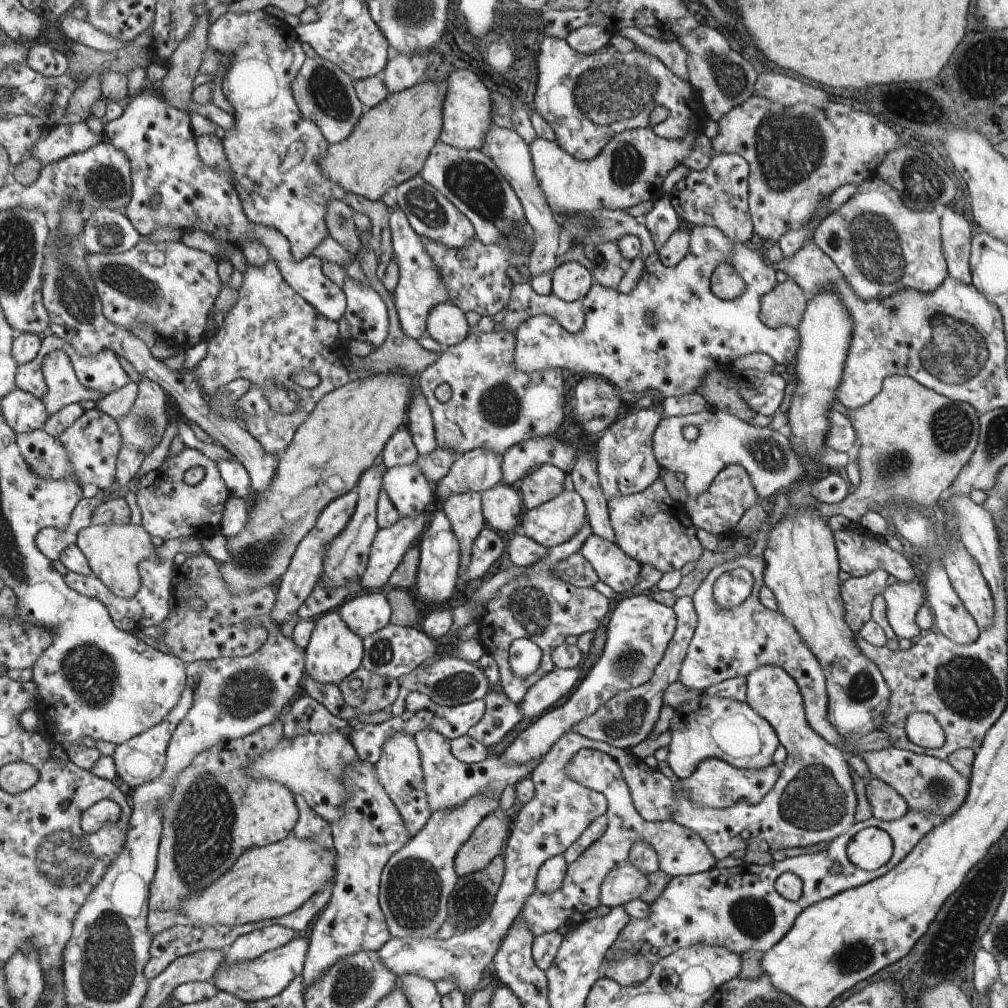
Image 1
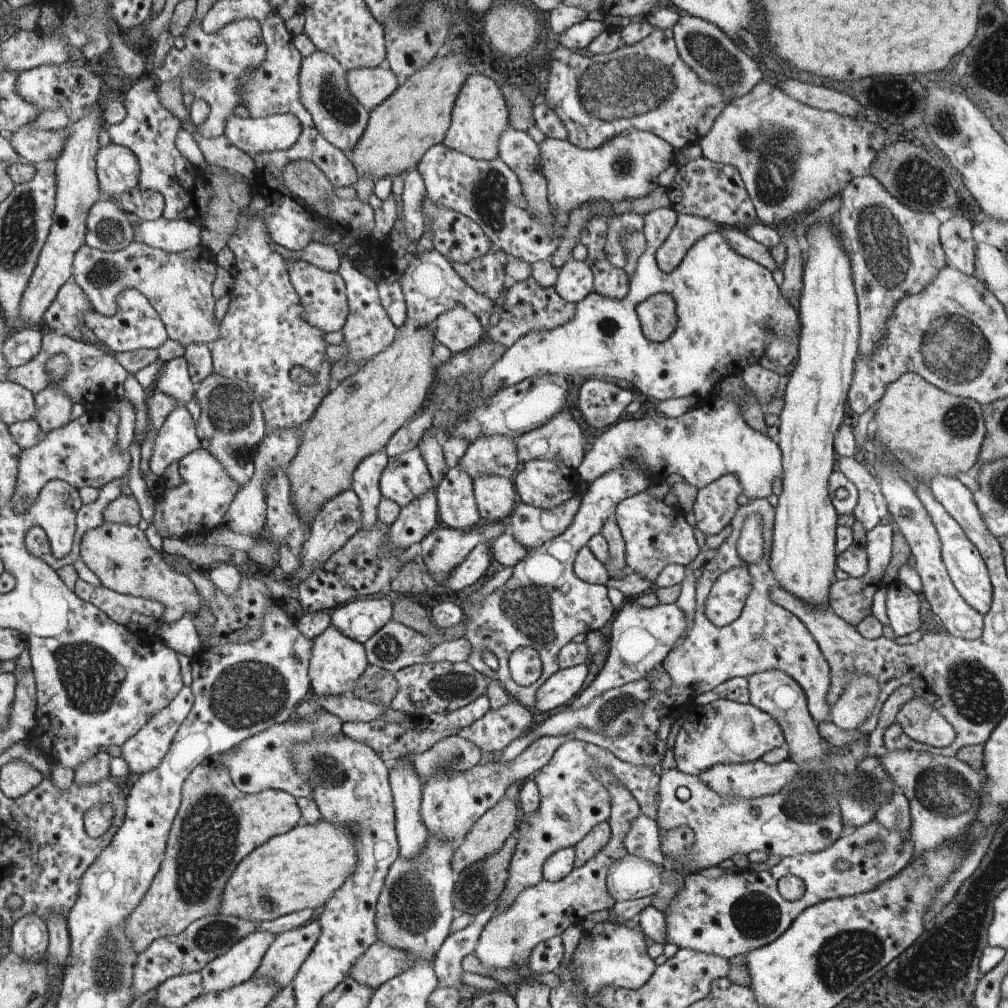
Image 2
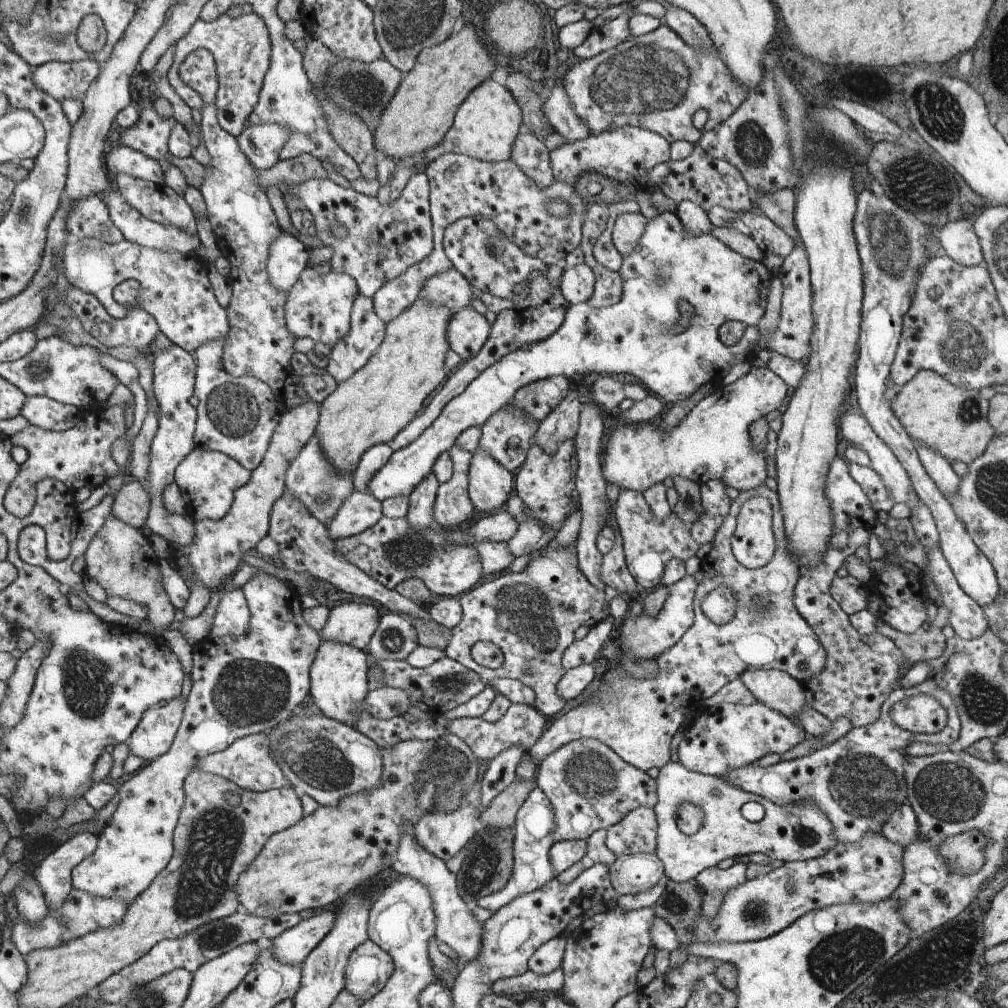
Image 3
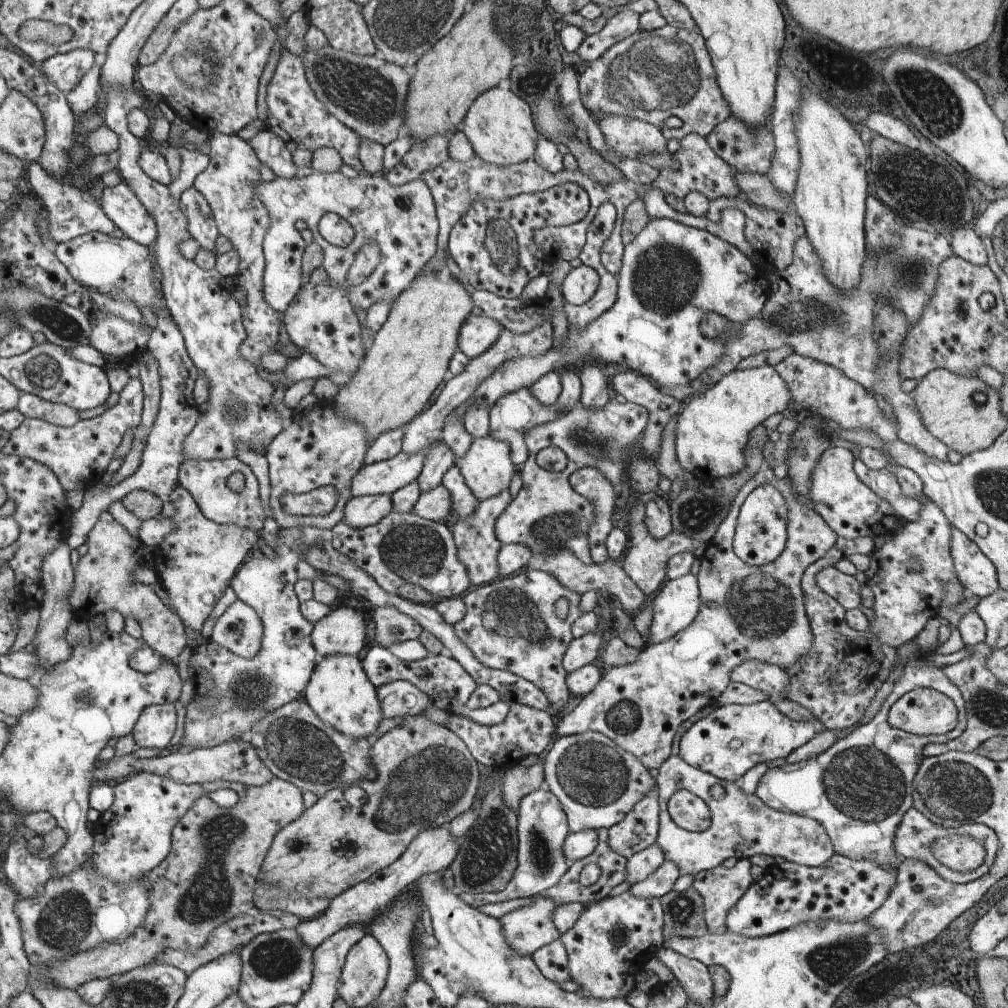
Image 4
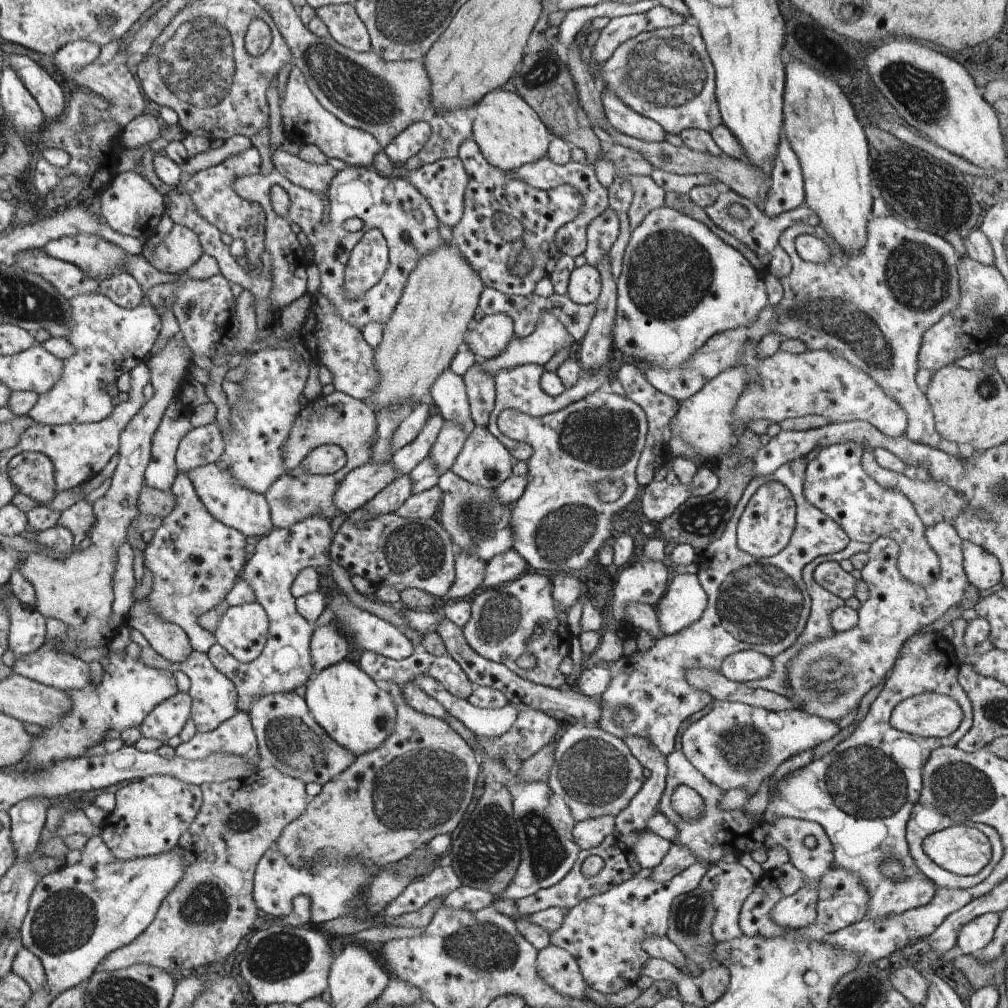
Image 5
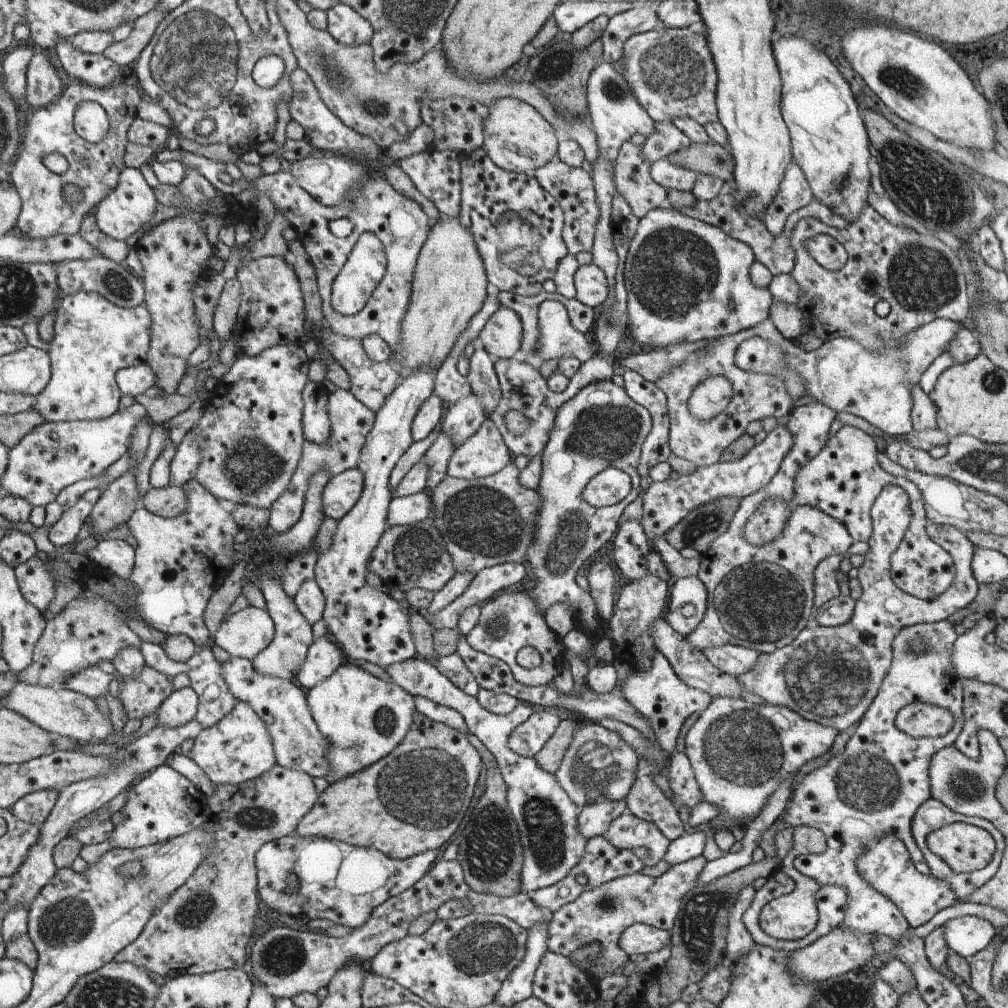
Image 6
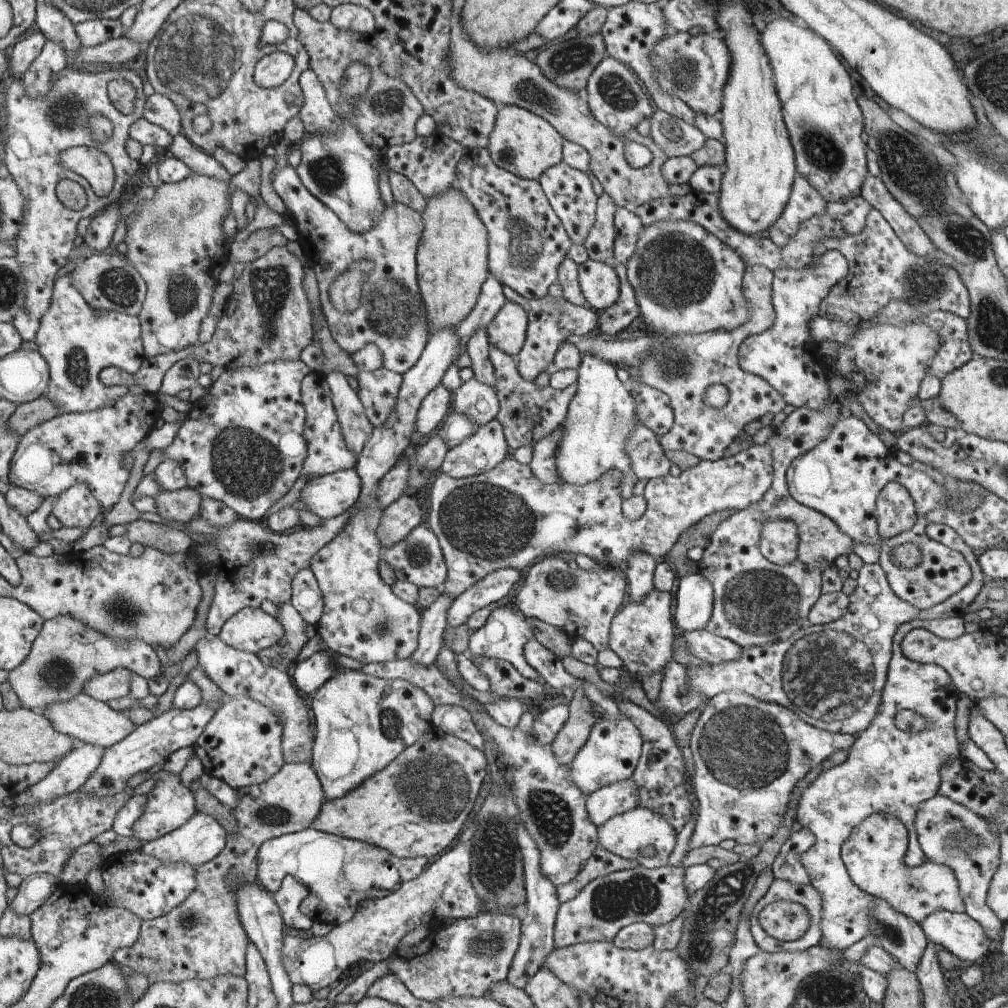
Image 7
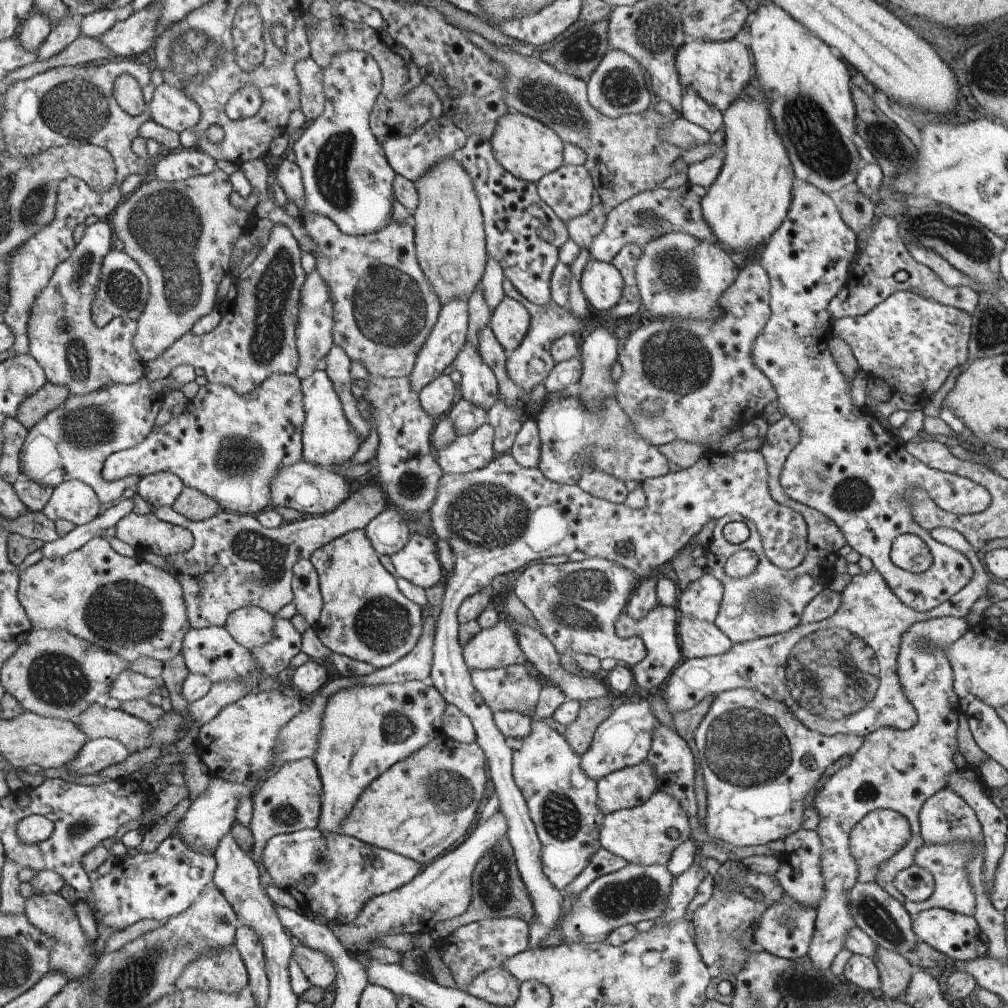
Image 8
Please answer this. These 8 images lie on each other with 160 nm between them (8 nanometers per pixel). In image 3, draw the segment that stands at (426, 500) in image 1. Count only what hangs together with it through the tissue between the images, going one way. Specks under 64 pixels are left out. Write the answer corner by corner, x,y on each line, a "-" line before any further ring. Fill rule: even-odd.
658,213
648,220
641,244
627,257
624,257
623,293
620,302
594,308
587,302
569,305
561,327
548,338
521,346
503,356
497,363
489,366
477,376
462,394
455,396
438,415
438,418
408,446
394,451
392,460
380,469
369,483
372,496
379,501
394,497
408,497
433,470
434,463
442,453
448,452
457,438
470,427
481,427
497,410
510,404
518,389
548,377
558,375
570,378
576,374
598,374
618,376
630,374
650,390
658,394
668,406
690,399
690,396
706,383
719,383
734,364
742,364
756,356
750,342
738,342
725,346
718,337
718,328
727,320
739,320
750,326
757,325
767,307
769,288
773,273
768,271
762,261
755,261
738,254
727,244
720,242
711,232
694,236
686,232
676,213
-
678,300
686,300
698,309
691,325
681,334
670,332
680,320

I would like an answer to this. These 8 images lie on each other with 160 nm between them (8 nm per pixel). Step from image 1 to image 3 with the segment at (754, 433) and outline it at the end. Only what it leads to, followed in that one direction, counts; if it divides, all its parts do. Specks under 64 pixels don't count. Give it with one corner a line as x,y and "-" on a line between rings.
754,367
736,382
728,385
717,383
715,390
706,395
689,411
684,420
673,429
662,429
657,421
641,423
624,423
614,430
604,446
601,454
601,469
608,483
618,484
623,489
643,493
655,484
662,483
666,478
682,476
682,478
704,484
718,479
727,486
733,486
739,491
749,491
764,485
766,480
766,458
773,456
772,452
760,452
753,444
749,435
749,424
754,419
765,417
782,406
788,396
788,385
775,372
766,367

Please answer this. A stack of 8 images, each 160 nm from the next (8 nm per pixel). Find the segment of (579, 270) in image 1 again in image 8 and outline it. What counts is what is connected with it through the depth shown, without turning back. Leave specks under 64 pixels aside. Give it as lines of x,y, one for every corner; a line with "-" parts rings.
592,259
581,278
581,290
590,310
610,310
620,302
624,290
622,274
611,264

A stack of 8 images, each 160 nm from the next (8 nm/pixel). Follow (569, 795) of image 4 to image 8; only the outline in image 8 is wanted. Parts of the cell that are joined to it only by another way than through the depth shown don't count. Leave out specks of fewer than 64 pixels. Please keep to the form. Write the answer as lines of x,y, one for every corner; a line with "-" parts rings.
649,698
616,706
610,717
606,718
601,726
598,726
593,744
582,756
582,770
586,772
586,775
597,782
600,778
607,778
615,771
647,761
653,745
654,730
660,724
652,712
650,701

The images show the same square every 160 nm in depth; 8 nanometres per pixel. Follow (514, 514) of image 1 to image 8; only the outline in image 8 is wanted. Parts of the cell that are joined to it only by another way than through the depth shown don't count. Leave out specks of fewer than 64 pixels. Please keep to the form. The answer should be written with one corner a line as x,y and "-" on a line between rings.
489,423
471,434
458,435
452,444
435,451
444,474
465,474
481,470
494,460
494,434

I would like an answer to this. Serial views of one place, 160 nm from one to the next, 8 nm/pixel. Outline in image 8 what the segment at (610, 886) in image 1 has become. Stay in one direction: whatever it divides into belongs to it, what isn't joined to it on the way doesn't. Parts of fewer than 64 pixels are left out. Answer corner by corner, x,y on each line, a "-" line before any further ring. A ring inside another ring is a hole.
656,790
655,794
650,796
650,799
645,804
606,814
604,820
602,820
602,847
612,852
612,854
624,858
629,864
667,866
672,852
674,852
682,842
686,842
688,838
691,838
688,813
682,810
680,802
678,802
672,794
666,794
664,790
-
668,830
678,830
678,838
670,838
670,836
668,836

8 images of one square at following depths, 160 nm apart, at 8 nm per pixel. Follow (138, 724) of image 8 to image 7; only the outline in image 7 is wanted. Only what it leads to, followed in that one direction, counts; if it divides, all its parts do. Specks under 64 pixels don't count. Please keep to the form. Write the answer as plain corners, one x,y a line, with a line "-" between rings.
85,693
78,694
76,698
70,698
68,702
54,702
48,706
48,710
40,712
50,718
50,724
63,734
68,734
74,739
79,738
84,743
110,747
129,737
137,728
134,722
125,713
112,710
106,702
101,702

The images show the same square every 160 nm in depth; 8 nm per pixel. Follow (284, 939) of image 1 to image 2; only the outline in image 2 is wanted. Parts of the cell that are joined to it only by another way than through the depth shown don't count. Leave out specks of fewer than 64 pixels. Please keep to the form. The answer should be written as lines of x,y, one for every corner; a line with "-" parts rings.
254,931
236,942
226,954
211,960
199,973
203,992
223,991
248,981
276,940
270,931

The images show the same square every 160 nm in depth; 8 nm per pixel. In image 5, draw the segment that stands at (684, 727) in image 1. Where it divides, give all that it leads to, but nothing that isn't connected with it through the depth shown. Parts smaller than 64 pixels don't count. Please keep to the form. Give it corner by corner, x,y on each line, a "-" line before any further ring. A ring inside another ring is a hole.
715,699
709,711
682,733
680,737
681,751
694,767
697,767
710,782
719,786
723,791
746,789
753,796
762,781
766,780
768,776
773,776
779,764
799,752
814,749
821,742
830,740
839,730
839,726
834,721
810,714
803,709
769,711
746,703
-
738,726
752,728
762,735
766,743
766,760
764,760
764,764
760,764
754,770
736,770
726,760
726,757
723,757
721,737

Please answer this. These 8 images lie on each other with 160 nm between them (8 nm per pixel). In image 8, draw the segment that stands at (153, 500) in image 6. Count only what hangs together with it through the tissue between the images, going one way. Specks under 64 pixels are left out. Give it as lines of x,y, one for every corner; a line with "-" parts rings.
186,487
181,496
172,504
178,514
192,521
204,521
221,511
218,502
201,491

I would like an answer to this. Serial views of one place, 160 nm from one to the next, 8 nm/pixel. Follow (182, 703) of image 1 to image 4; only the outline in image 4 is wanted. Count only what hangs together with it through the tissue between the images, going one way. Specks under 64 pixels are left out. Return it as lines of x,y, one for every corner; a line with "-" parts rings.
175,704
148,706
134,726
132,738
138,749
168,749
178,724

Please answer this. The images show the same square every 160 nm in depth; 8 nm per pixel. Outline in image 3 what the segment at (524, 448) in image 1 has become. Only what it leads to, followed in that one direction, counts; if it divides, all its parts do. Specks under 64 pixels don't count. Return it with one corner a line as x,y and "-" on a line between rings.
570,391
565,400
544,421
538,423
532,444
546,450
546,457
550,452
556,452
560,443
575,438
579,427
580,411
581,403
576,393

